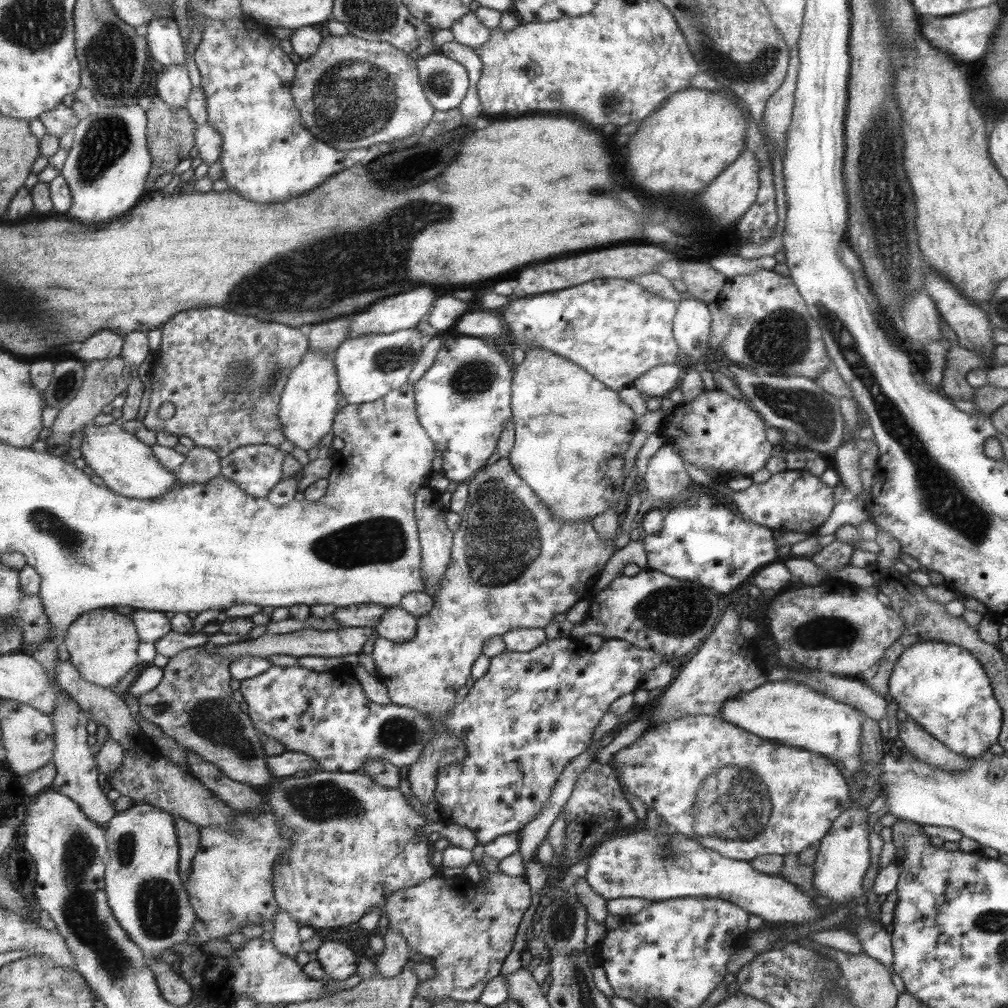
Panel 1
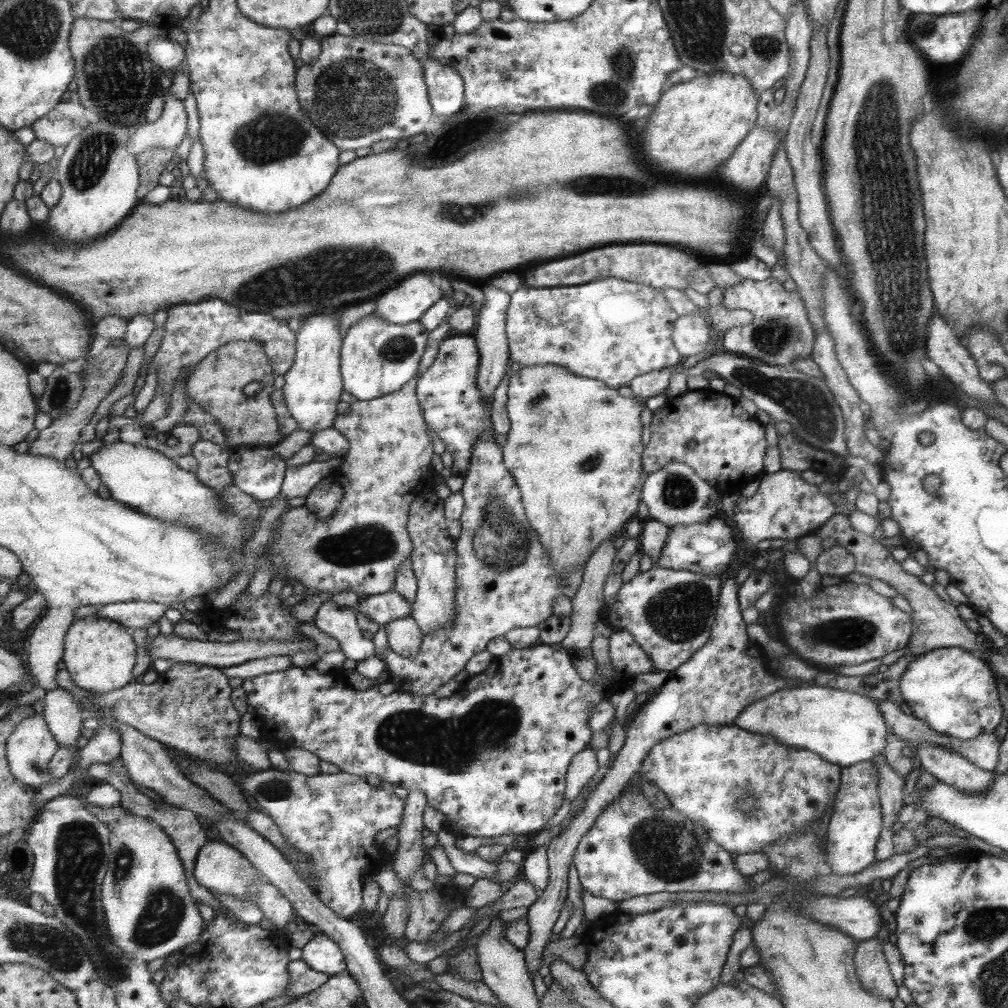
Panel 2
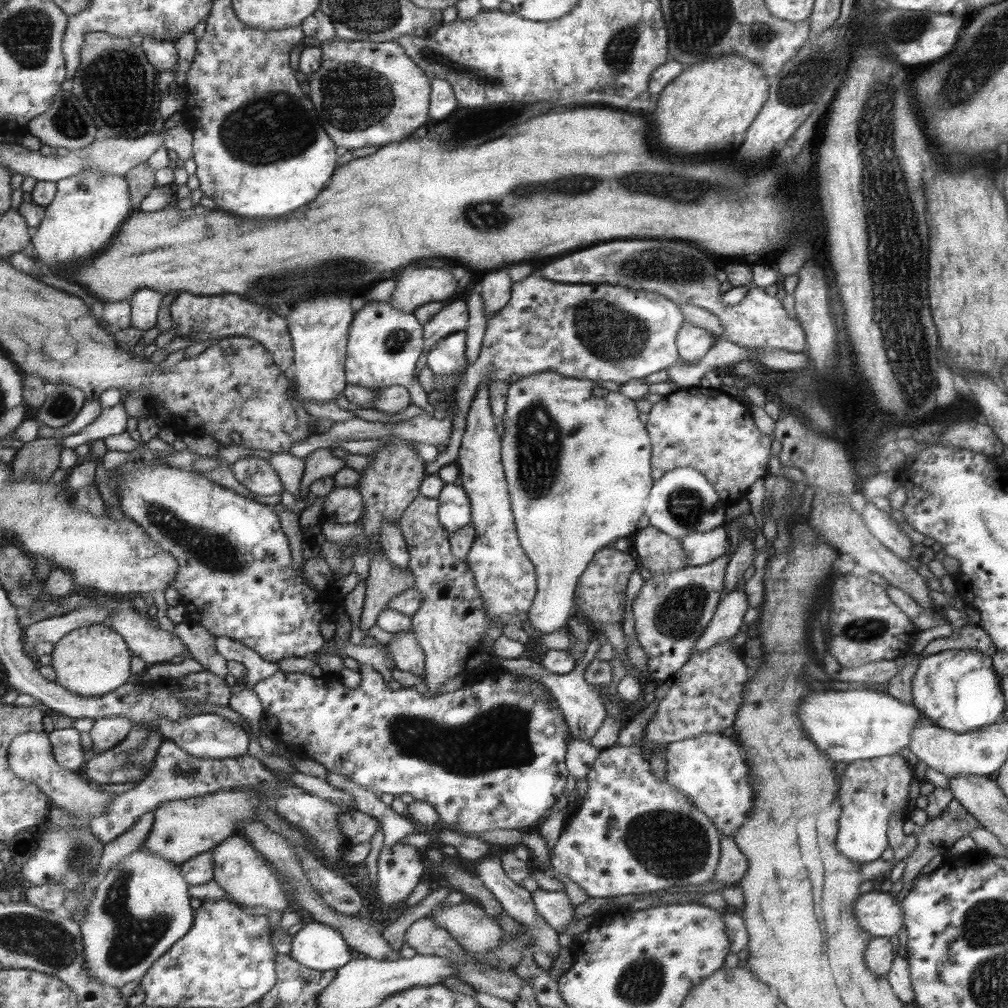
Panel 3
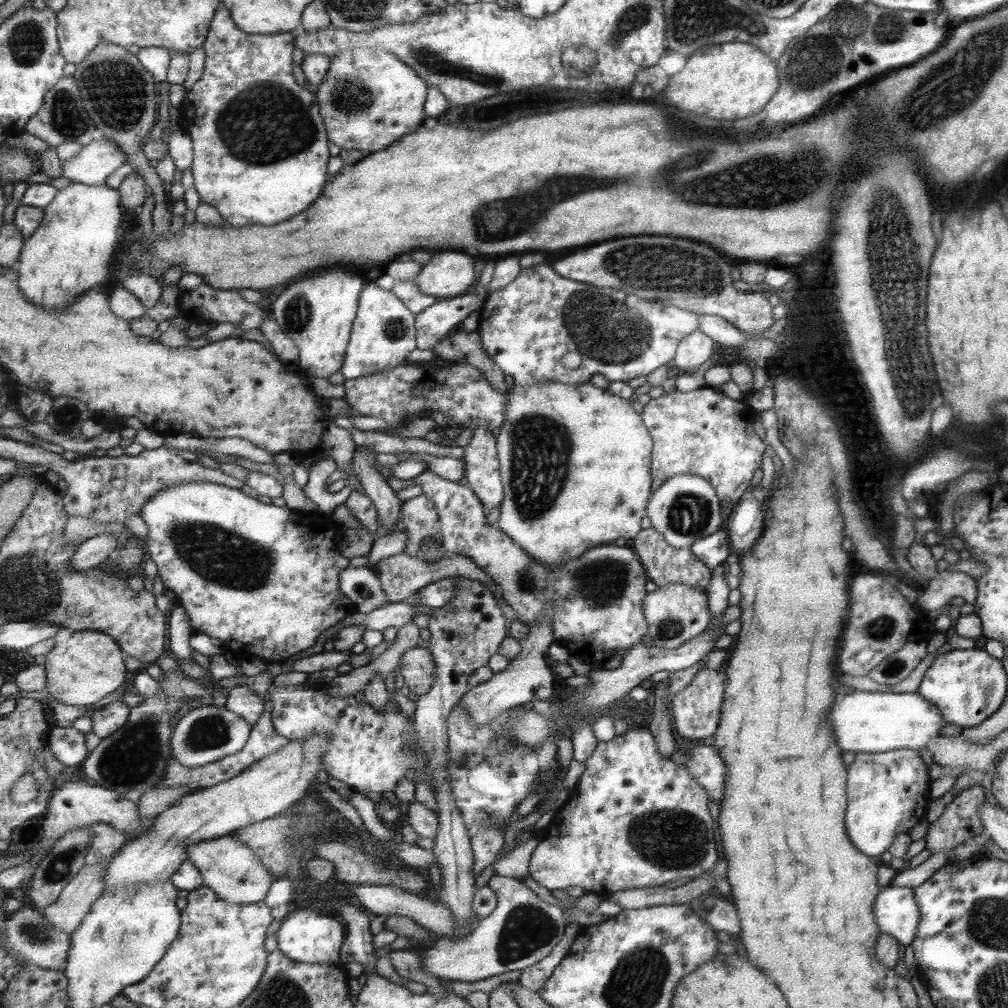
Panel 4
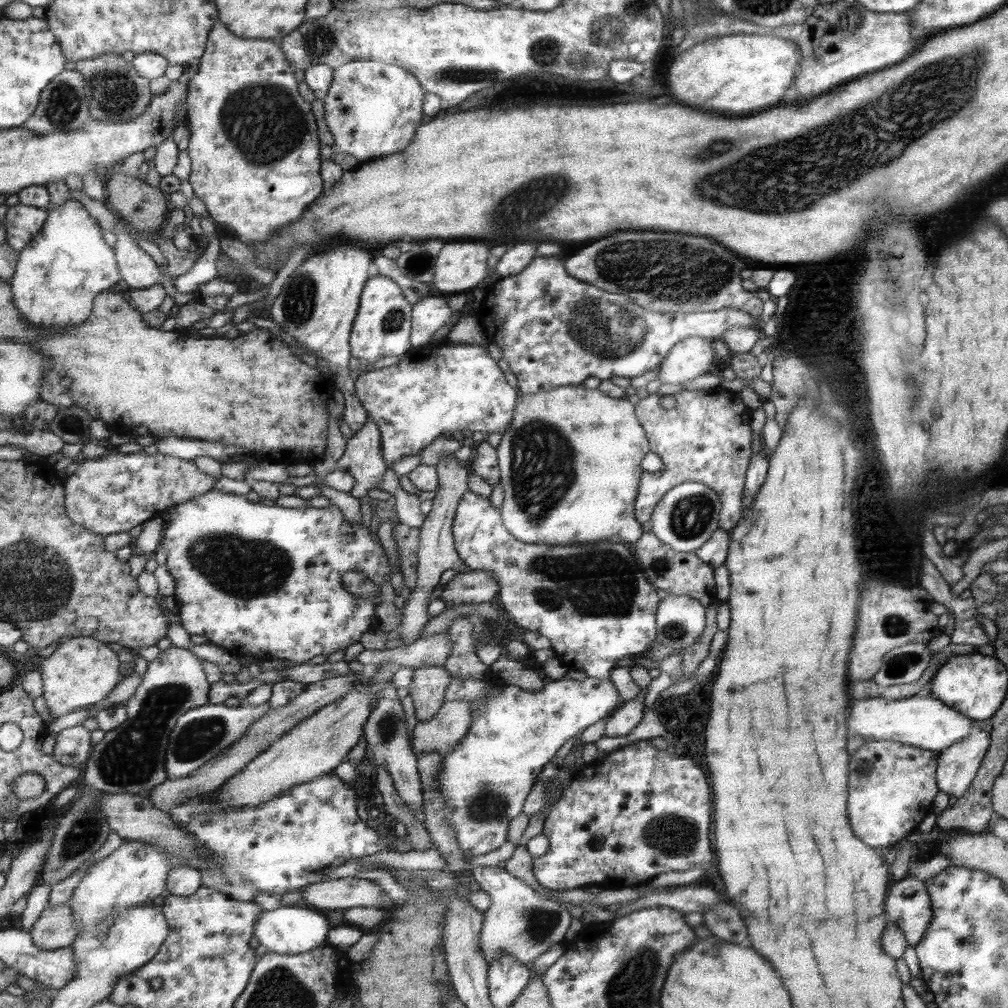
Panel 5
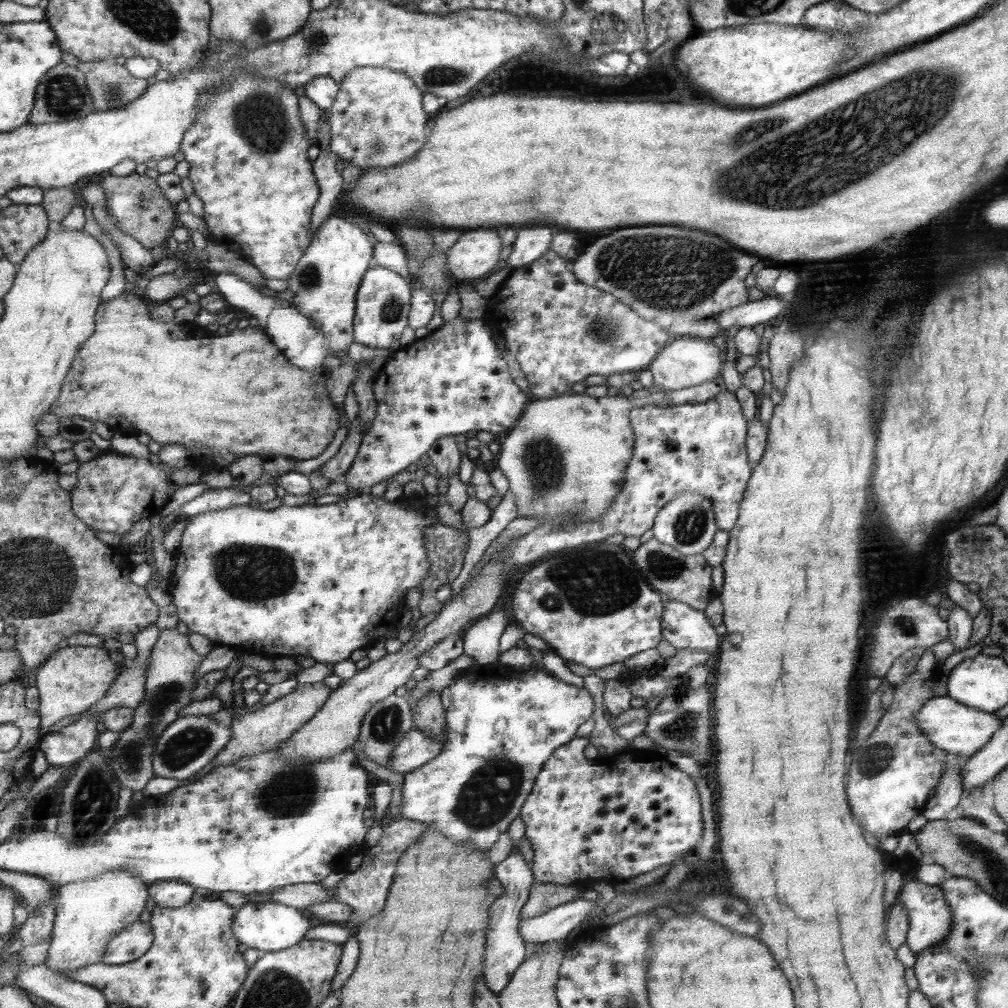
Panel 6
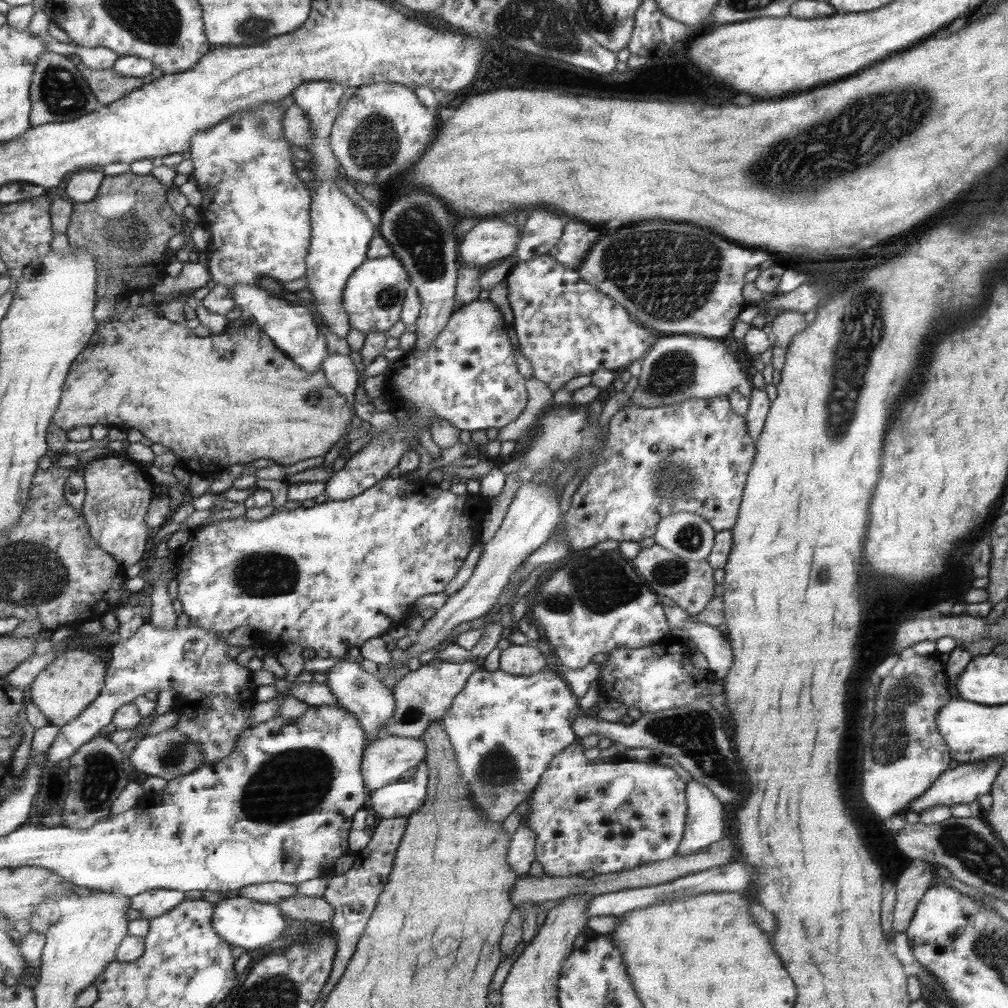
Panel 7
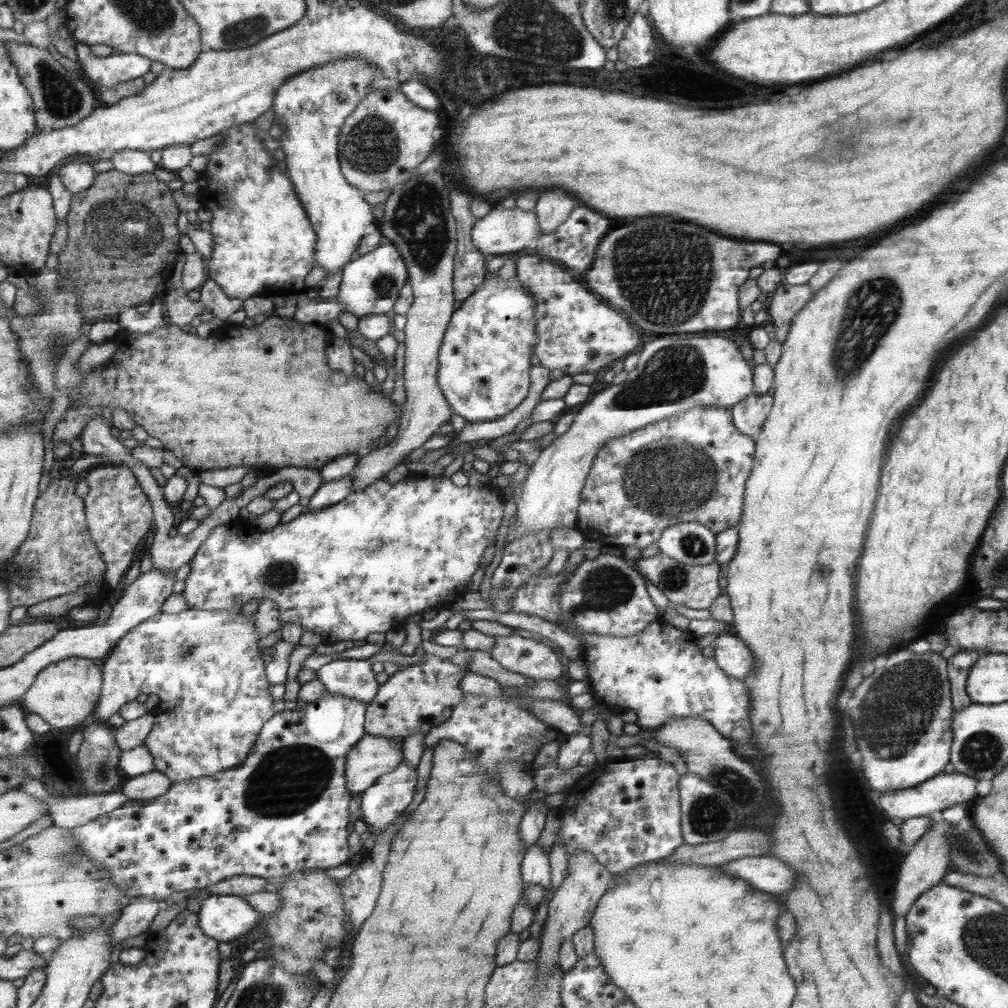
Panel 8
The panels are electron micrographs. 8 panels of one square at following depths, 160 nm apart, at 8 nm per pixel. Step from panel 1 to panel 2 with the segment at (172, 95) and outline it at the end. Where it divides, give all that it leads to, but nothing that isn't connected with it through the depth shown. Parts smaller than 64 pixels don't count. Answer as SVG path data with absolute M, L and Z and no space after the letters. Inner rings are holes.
M164 96L163 113L153 122L138 125L128 142L129 153L139 156L152 149L175 150L187 134L185 104L175 97Z

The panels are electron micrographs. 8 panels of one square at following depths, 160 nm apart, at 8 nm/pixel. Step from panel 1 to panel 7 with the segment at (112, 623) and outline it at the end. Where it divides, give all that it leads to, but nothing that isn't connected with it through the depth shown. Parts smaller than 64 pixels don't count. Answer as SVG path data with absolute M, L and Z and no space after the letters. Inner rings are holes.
M81 649L67 651L43 670L29 687L32 703L41 709L50 724L64 727L79 718L99 698L105 688L109 669L110 666L95 653Z

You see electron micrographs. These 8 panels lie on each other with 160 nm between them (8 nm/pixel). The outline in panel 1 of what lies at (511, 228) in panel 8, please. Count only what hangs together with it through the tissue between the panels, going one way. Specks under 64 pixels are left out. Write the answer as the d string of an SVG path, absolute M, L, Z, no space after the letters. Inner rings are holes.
M417 286L403 294L383 298L369 305L363 312L351 316L350 333L355 337L369 333L389 334L413 328L431 308L433 300L433 290L427 286Z

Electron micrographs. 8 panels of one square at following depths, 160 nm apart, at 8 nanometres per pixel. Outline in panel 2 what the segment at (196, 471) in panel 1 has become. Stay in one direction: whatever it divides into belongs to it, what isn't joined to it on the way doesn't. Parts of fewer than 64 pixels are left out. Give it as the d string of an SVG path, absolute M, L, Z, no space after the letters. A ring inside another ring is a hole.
M211 441L195 442L191 455L197 458L197 478L215 490L227 490L234 485L234 476L229 468L229 451Z

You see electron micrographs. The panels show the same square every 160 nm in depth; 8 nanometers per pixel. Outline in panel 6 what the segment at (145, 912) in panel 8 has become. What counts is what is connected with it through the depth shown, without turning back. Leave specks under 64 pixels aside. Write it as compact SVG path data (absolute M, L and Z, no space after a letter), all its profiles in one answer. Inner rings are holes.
M165 880L148 886L149 898L157 907L177 909L187 906L195 896L195 887L180 880Z

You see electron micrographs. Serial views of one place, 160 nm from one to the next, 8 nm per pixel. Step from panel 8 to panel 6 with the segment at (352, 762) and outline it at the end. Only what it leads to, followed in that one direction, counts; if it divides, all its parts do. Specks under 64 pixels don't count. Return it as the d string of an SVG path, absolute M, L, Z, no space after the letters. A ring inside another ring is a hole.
M446 726L438 738L430 738L416 728L409 729L403 738L393 745L389 755L387 769L393 773L405 775L438 756L446 739Z

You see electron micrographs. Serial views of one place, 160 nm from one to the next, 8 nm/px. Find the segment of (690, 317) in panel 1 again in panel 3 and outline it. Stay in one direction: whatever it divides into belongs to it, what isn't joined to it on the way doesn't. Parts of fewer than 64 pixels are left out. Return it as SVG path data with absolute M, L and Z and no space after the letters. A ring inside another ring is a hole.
M685 320L676 337L679 361L697 362L701 357L706 356L705 352L708 352L712 347L711 344L716 341L708 332Z

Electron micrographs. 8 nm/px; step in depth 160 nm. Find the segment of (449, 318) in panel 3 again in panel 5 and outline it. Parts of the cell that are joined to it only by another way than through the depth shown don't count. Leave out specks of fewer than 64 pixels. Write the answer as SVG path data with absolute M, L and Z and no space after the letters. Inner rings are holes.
M427 296L414 304L411 310L411 346L413 350L425 347L431 342L433 334L449 318L450 308L441 299Z

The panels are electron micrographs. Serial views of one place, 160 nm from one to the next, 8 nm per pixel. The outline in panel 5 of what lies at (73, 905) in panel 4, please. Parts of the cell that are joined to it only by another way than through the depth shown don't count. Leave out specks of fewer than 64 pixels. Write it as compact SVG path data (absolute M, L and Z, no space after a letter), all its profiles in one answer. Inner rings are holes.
M70 902L59 906L47 905L30 930L34 945L43 949L73 946L78 934L75 913Z

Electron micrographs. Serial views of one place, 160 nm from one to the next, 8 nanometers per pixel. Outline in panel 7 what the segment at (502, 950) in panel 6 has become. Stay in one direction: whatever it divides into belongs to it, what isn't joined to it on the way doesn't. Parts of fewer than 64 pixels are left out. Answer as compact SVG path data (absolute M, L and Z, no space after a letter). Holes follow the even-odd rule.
M521 821L510 837L508 863L515 874L527 873L534 860L535 837L529 826Z

